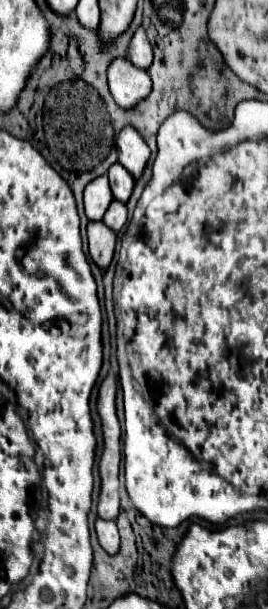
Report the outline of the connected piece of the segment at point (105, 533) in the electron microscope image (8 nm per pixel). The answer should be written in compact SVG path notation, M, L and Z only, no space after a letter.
M97 518L95 530L97 530L97 538L99 538L101 548L103 548L107 554L111 554L111 556L117 554L117 550L119 550L119 532L117 532L117 524L115 524L115 522L105 522L105 520Z

